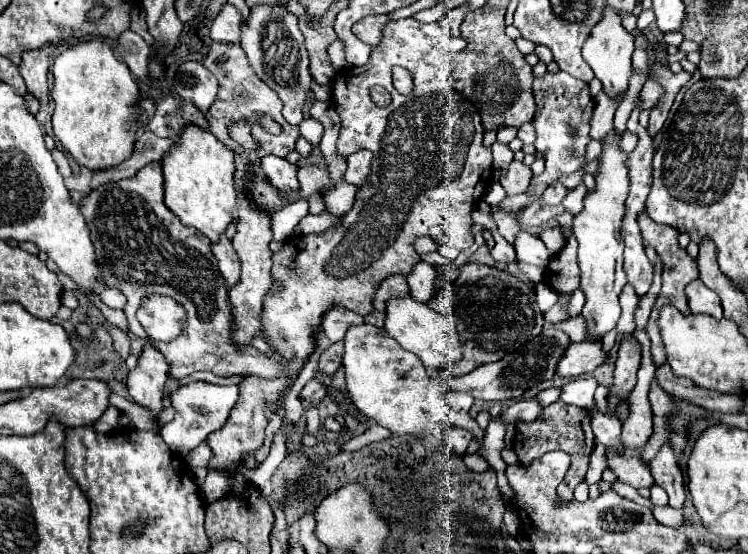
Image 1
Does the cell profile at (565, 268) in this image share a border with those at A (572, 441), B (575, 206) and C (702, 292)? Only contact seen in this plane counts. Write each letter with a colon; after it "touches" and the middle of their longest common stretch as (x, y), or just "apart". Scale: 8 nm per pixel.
A: apart
B: apart
C: apart

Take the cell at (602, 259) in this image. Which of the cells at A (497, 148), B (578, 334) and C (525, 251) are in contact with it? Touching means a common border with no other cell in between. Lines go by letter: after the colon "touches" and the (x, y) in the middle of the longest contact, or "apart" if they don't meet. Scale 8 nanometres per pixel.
A: apart
B: touches (585, 326)
C: apart

